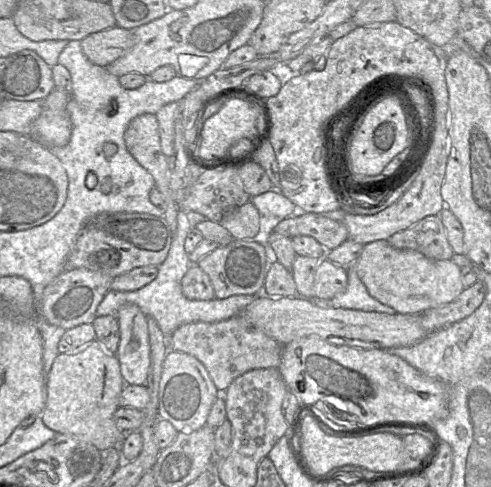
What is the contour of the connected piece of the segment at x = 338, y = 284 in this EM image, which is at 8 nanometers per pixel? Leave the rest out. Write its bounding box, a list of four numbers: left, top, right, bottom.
[314,258,347,299]

